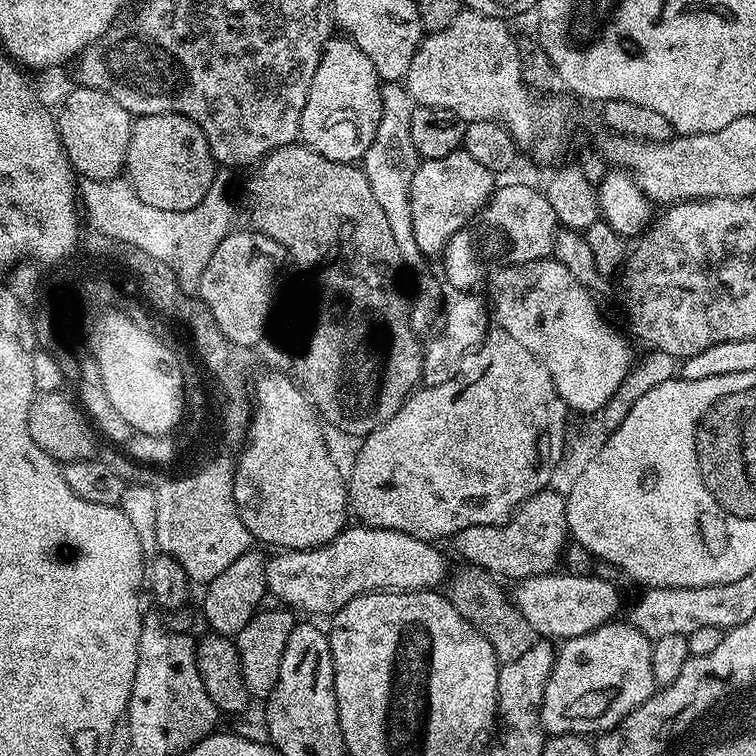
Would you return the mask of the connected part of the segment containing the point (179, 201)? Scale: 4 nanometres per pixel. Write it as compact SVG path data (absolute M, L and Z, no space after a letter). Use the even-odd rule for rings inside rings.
M173 112L133 119L124 167L127 181L142 201L172 211L190 211L198 207L218 169L207 134L190 118Z

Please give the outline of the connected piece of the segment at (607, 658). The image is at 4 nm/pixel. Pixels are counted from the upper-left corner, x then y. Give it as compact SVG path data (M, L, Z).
M627 622L603 624L590 634L563 641L542 698L540 713L545 733L588 738L618 727L657 691L652 646L653 641L642 630Z

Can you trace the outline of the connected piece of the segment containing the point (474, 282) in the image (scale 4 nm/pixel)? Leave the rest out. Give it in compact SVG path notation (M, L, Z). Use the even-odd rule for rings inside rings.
M508 184L493 191L487 207L450 240L442 253L444 272L458 290L476 290L505 262L525 264L527 260L546 260L552 256L558 221L547 195L528 184Z

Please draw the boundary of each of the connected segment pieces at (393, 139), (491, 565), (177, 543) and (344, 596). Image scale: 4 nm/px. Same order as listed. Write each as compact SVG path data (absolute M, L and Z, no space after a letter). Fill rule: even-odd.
M388 82L380 89L382 98L382 118L378 122L378 134L374 134L374 142L370 150L366 150L362 161L362 169L369 182L375 201L382 206L386 214L386 222L390 222L390 230L394 233L394 242L398 242L398 254L405 265L416 268L425 263L426 257L418 250L418 242L414 240L414 222L410 214L410 182L414 182L414 174L418 170L422 157L414 150L414 138L410 138L410 118L414 101L407 87L400 82Z
M552 491L535 492L502 524L483 524L458 530L450 540L453 550L464 559L461 561L483 568L505 581L519 582L555 573L564 554L564 545L569 543L570 533L565 497Z
M222 454L188 476L163 479L155 487L155 545L163 555L174 557L191 581L212 581L253 547L253 538L233 500L234 476L235 459Z
M345 527L329 544L324 544L320 548L284 550L276 554L273 560L271 557L264 566L268 592L276 595L281 600L277 600L281 605L297 613L313 612L316 616L331 618L354 598L364 596L368 592L423 592L439 589L445 583L449 568L443 554L436 549L439 547L435 543L419 540L410 534L395 532L393 528L355 527Z

